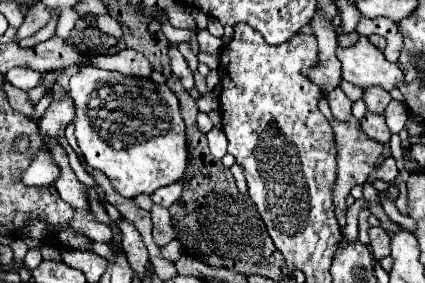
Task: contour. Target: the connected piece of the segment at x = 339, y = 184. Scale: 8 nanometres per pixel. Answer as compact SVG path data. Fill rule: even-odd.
M354 118L350 122L334 120L332 130L336 136L336 146L338 146L338 180L336 180L336 188L334 188L334 204L336 204L336 218L338 218L340 226L344 228L344 224L346 224L346 196L350 194L350 188L354 184L364 184L368 180L368 176L382 152L382 144L368 138L360 130L360 124Z

